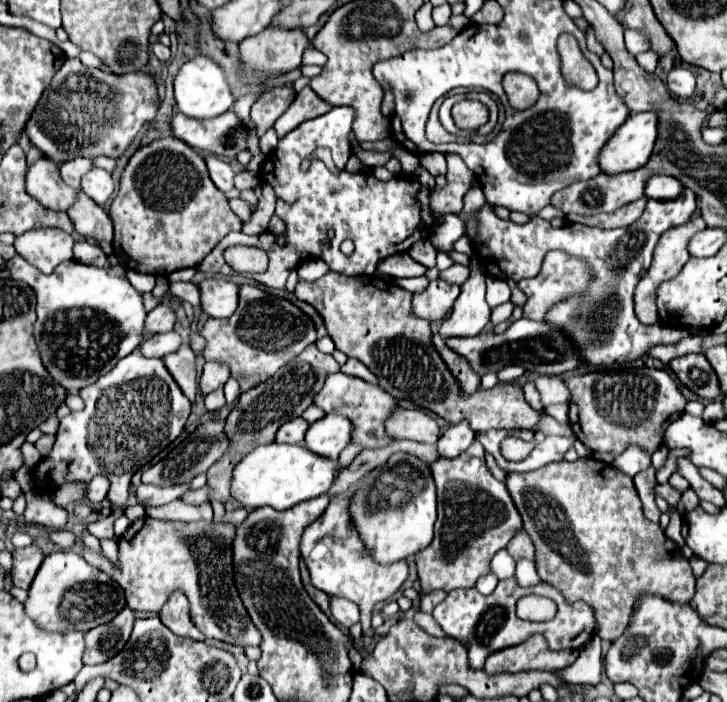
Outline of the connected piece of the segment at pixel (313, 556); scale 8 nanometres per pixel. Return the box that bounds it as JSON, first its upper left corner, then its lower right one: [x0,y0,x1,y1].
[300,490,408,631]

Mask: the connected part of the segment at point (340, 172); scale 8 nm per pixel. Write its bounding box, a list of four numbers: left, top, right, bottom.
[198,106,434,290]

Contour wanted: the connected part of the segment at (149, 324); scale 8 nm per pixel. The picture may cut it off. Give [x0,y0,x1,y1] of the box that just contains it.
[142,304,176,338]

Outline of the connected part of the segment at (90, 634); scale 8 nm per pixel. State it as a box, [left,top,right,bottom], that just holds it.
[84,606,134,664]

